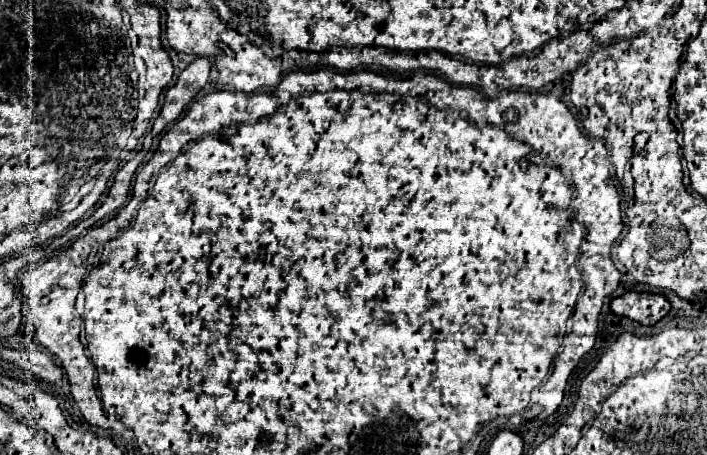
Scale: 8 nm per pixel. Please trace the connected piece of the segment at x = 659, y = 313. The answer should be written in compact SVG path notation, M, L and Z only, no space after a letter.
M628 291L612 299L612 311L624 315L642 325L654 325L670 311L670 301L660 293L638 293Z

